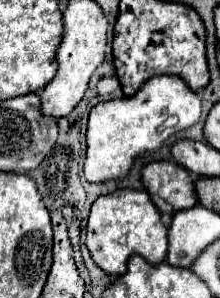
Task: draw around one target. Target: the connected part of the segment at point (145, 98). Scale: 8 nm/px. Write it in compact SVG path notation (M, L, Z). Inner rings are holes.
M163 74L159 78L149 78L133 96L115 98L99 102L89 112L87 124L87 154L85 154L85 178L89 182L105 182L127 176L133 158L145 150L159 148L167 136L161 136L161 124L167 116L175 114L179 118L179 128L185 130L193 126L201 116L199 94L187 90L179 78Z

